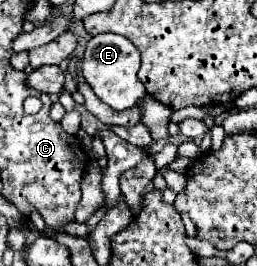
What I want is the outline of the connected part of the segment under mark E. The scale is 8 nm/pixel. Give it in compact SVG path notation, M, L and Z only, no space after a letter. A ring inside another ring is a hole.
M97 34L87 42L85 56L81 60L81 74L101 102L109 104L113 110L127 110L133 108L143 96L147 96L141 80L137 78L139 64L139 50L125 36Z

